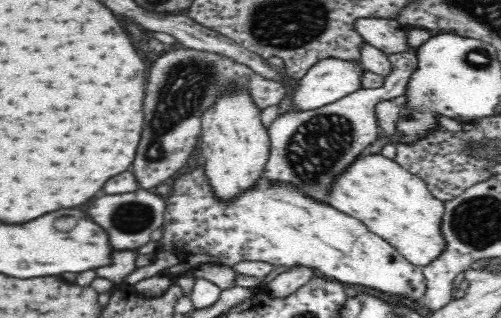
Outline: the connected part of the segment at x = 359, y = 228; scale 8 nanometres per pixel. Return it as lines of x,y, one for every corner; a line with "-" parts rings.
197,158
194,168
174,177
170,194
164,196
166,208
163,216
162,238
155,250
156,258
152,263
130,273
123,285
132,287
137,282
151,276
171,274
181,276
206,262
233,266
241,260
262,261
277,266
310,267
318,276
326,277
351,286
366,286
372,291
394,294
404,300
418,300
426,290
425,276
422,269
406,260
391,244
381,236
368,230
362,221
348,216
328,203
320,203
290,183
270,183
260,178
248,190
241,192
236,199
222,203
216,199
210,183
206,182
206,173
202,159

